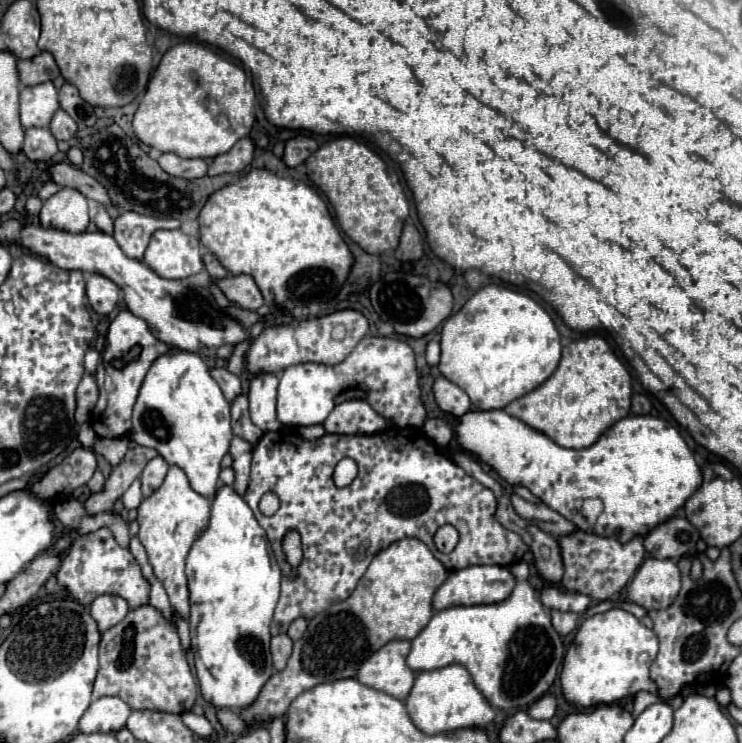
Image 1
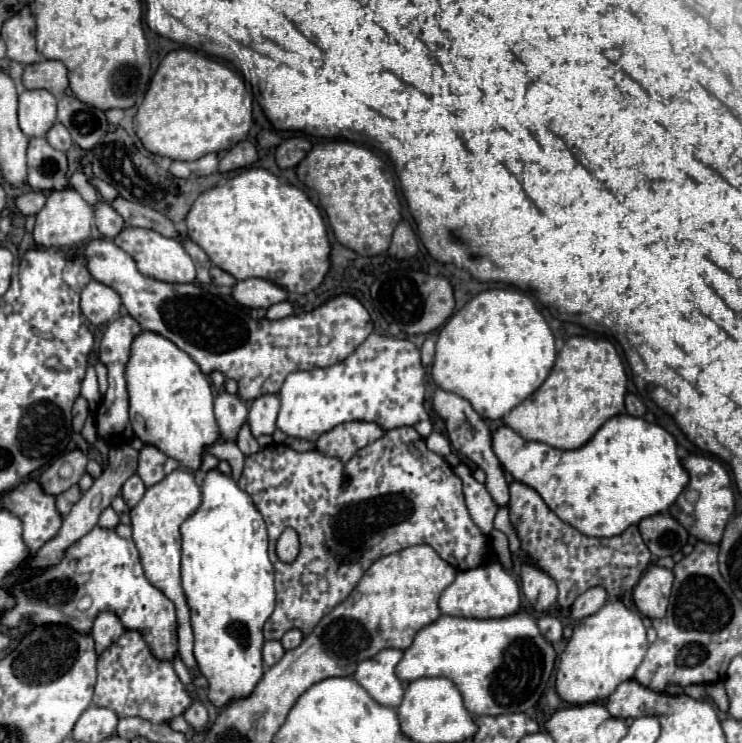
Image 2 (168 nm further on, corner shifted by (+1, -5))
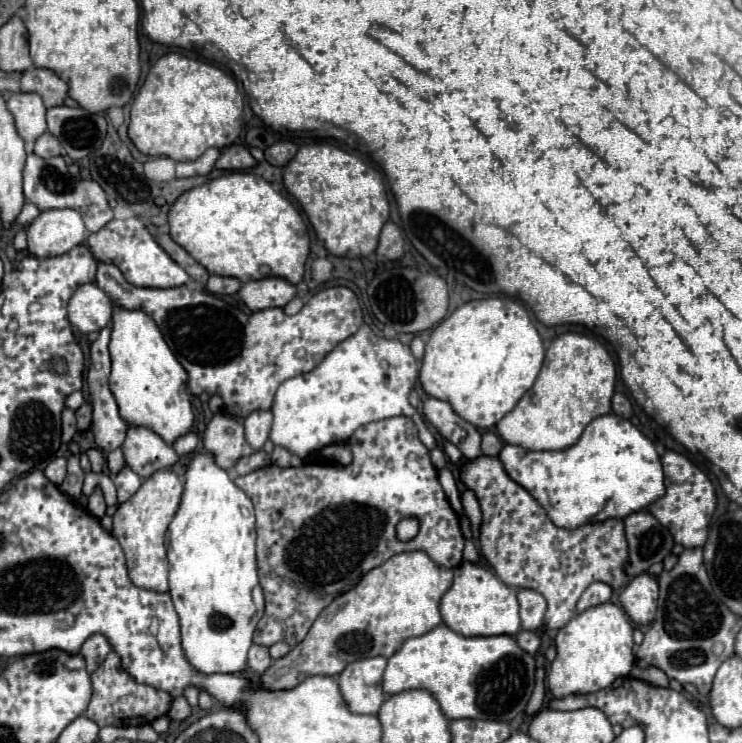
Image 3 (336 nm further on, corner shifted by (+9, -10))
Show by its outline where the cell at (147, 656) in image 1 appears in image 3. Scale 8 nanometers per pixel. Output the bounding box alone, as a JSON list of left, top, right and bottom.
[85,652,173,726]

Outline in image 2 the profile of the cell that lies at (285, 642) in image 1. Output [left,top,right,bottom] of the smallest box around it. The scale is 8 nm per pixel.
[263,641,285,667]

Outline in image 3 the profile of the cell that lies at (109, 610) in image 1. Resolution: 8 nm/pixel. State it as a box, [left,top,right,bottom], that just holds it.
[81,634,111,674]

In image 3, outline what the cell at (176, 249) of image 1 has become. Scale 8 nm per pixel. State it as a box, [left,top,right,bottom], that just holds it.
[89,218,189,288]

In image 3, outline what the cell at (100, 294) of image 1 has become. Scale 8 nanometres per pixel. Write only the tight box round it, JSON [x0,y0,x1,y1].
[69,284,113,334]

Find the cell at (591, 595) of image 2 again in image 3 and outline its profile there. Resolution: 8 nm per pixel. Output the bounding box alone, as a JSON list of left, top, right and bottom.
[575,582,613,614]

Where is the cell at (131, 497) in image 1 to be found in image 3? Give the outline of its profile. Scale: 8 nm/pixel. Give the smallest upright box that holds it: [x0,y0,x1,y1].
[113,466,141,504]

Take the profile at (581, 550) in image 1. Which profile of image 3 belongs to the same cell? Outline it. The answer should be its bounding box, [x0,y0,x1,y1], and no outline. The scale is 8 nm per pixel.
[461,456,629,630]

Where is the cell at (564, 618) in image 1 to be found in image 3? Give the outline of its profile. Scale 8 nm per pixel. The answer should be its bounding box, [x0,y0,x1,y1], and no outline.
[515,630,541,654]

